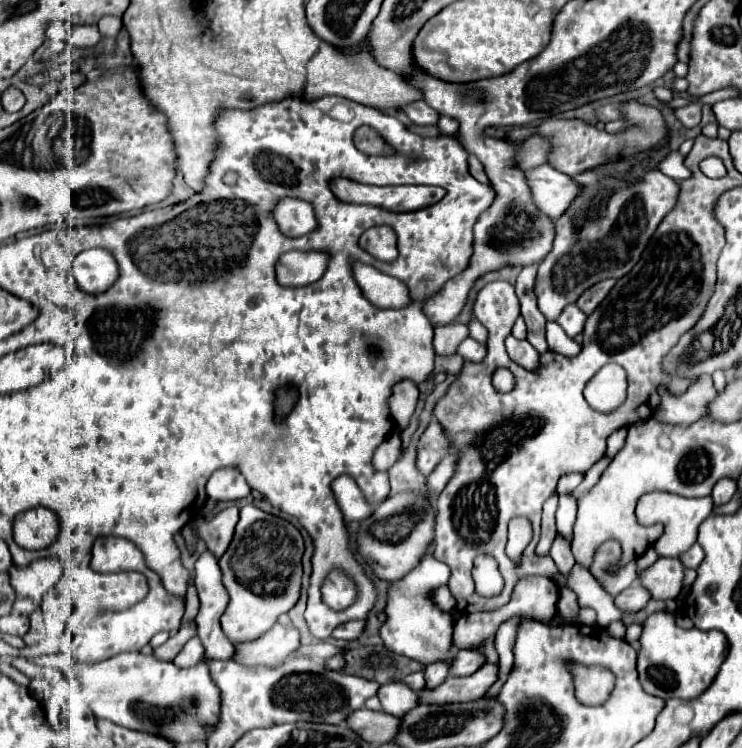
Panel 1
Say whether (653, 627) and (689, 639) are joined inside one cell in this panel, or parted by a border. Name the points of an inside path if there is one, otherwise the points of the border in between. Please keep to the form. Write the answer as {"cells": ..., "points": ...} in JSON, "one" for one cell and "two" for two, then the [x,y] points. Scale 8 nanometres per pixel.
{"cells":"one","points":[[670,642]]}

